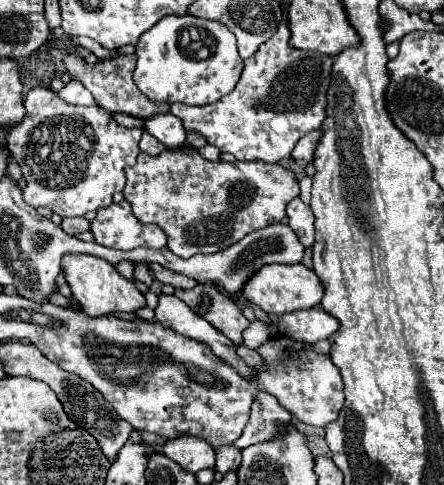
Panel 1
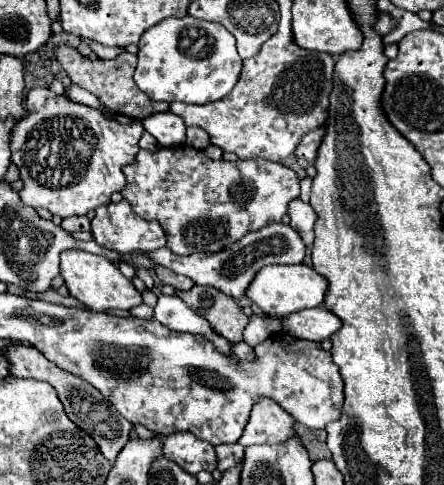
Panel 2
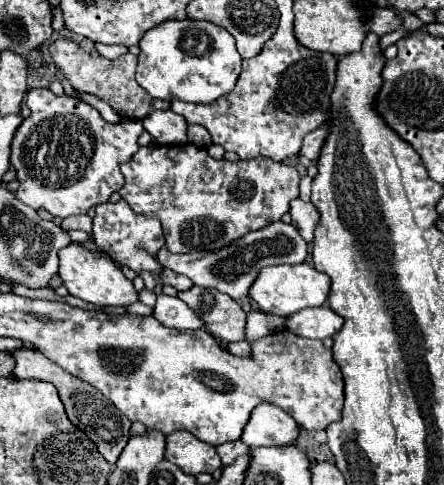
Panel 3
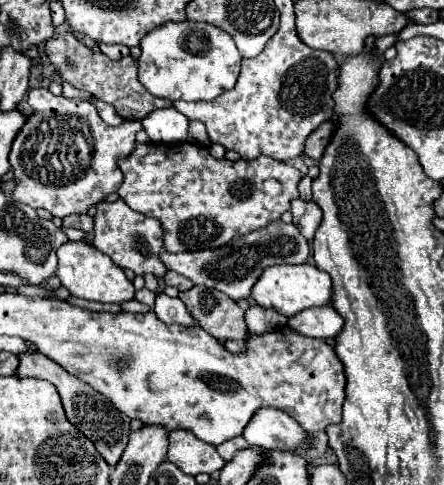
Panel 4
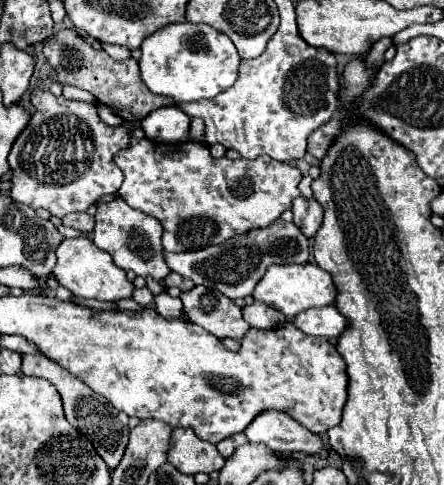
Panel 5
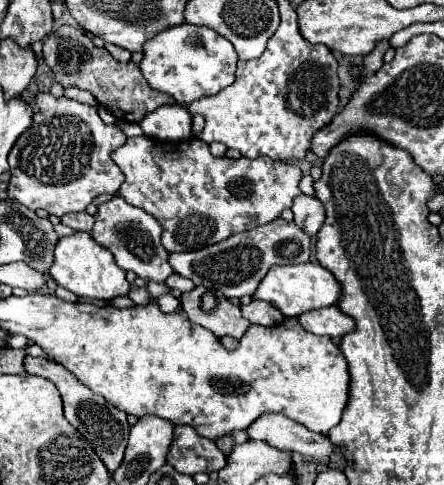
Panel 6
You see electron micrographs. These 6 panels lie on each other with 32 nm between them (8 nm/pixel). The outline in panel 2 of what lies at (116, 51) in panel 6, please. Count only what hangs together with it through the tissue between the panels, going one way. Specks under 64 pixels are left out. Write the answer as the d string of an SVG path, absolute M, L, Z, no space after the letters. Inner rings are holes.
M82 38L82 41L87 43L92 51L102 59L114 59L121 53L125 52L123 47L108 47L87 38Z

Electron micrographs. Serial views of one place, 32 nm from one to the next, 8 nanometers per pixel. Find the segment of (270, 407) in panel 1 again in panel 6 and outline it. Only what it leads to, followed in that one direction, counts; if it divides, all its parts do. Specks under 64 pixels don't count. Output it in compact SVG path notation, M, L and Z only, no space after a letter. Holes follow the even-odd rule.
M262 414L246 428L246 432L250 440L262 440L284 452L298 452L312 458L330 456L336 452L336 446L330 444L328 436L310 432L284 414Z

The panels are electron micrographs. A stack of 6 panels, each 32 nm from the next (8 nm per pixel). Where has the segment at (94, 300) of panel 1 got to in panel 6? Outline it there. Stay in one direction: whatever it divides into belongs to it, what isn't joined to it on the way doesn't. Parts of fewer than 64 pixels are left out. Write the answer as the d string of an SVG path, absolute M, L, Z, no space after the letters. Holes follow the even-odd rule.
M76 232L74 236L60 238L54 250L54 264L50 268L50 276L78 298L98 298L112 300L118 296L128 296L130 282L126 280L126 272L116 266L112 254L106 248L100 248L88 232Z

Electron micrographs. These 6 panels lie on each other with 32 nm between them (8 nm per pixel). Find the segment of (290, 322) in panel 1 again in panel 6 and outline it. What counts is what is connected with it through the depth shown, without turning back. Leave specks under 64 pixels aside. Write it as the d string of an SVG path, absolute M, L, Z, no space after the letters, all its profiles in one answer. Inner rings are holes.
M326 306L326 308L304 312L298 316L298 324L306 332L318 336L330 336L330 338L340 338L346 332L350 332L350 328L354 326L350 316L342 314L338 306Z

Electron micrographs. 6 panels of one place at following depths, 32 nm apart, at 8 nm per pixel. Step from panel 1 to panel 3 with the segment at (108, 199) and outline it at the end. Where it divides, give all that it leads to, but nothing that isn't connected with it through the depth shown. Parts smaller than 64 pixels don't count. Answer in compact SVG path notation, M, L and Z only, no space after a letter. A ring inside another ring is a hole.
M48 88L30 90L26 104L30 116L18 126L10 156L20 182L16 196L34 210L44 208L60 218L86 214L90 208L108 202L110 194L124 186L120 166L138 152L142 124L132 120L110 124L96 108L70 96L56 96Z

